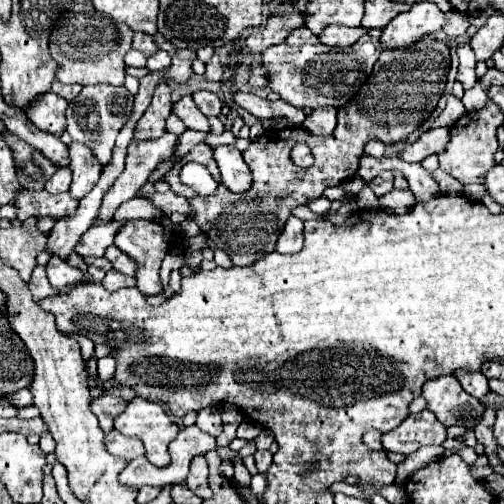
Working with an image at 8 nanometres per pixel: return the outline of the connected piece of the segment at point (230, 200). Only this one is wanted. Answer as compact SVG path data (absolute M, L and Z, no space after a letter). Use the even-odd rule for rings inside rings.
M434 39L432 51L418 51L416 45L410 45L408 49L384 49L366 85L360 87L358 95L338 111L338 125L332 135L318 137L302 127L286 127L264 131L264 135L260 135L248 145L248 149L244 151L244 161L248 163L254 177L252 187L248 191L234 195L220 183L220 172L216 167L212 149L206 143L196 145L184 159L180 159L170 169L170 173L166 173L164 181L172 187L172 179L178 179L182 165L190 161L202 163L218 183L218 189L212 195L196 195L184 185L174 185L172 191L178 191L188 199L188 203L196 211L192 219L200 225L200 231L210 237L218 249L226 251L234 265L252 265L254 261L274 251L276 239L284 229L290 211L296 205L306 205L308 201L322 197L322 191L326 187L334 187L356 175L360 155L370 139L378 139L384 145L392 145L404 141L412 131L416 131L422 121L428 119L430 113L436 109L446 87L448 69L450 51L448 45L440 39ZM296 143L306 143L312 149L316 159L312 167L302 169L292 163L290 149Z

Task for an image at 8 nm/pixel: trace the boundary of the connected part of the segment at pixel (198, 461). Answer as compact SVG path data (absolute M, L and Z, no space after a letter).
M194 457L192 465L190 465L190 473L188 473L186 485L200 499L210 499L212 497L212 491L208 487L208 465L206 465L204 457Z

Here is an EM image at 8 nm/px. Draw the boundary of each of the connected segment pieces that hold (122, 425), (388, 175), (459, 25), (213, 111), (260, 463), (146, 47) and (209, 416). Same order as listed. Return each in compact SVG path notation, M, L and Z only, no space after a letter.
M134 397L114 421L122 435L138 437L146 447L146 459L156 467L170 465L168 443L178 435L178 425L160 403Z
M382 171L382 175L378 175L370 181L370 187L378 197L390 193L392 191L392 171Z
M448 11L448 13L446 13L446 23L444 23L442 31L444 31L446 35L450 35L450 37L460 37L460 35L466 33L468 25L470 25L470 23L468 23L468 15L458 13L458 11Z
M196 91L196 93L192 93L192 97L194 97L198 109L200 109L204 115L208 115L208 117L210 117L210 115L220 115L224 103L218 99L216 93L210 93L210 91Z
M256 451L254 457L256 457L256 469L258 469L258 473L264 475L268 471L270 463L272 463L272 453L270 451Z
M134 33L132 47L142 51L146 57L150 57L150 55L154 55L158 51L158 45L154 43L154 39L150 35L144 35L144 33Z
M202 409L198 413L198 421L196 425L204 431L204 433L210 433L212 437L218 437L222 433L222 419L220 419L220 413L216 409Z

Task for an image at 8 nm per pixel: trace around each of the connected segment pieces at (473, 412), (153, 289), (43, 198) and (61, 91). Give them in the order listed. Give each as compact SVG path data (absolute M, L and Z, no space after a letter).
M444 375L432 379L424 385L422 395L426 399L426 409L432 411L444 427L464 427L474 429L484 413L484 403L476 397L470 397L454 375Z
M126 221L118 231L114 241L118 249L128 253L138 263L138 289L144 295L158 295L162 291L162 283L158 277L162 259L170 251L170 241L164 237L164 227L158 221Z
M20 189L18 197L14 199L14 207L18 209L20 221L26 221L28 217L44 217L44 215L58 219L58 217L70 217L78 207L78 201L74 201L68 191L60 195L50 195L44 189L42 191Z
M54 81L52 83L52 91L58 95L58 97L62 97L62 99L66 99L66 101L72 101L78 93L80 93L80 85L64 85L64 83L60 83L60 81Z

